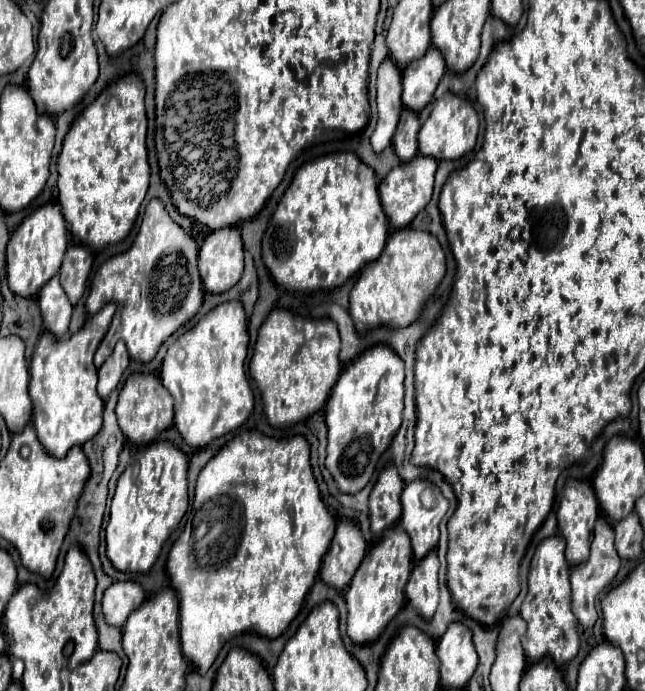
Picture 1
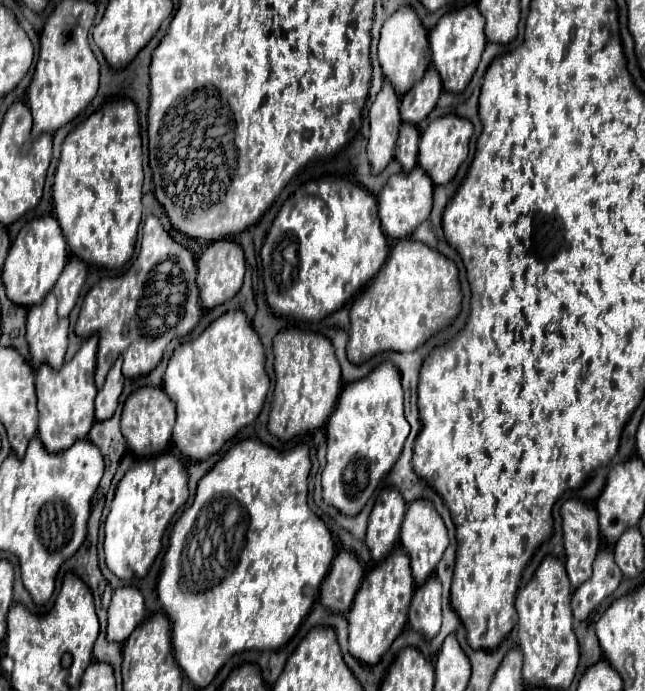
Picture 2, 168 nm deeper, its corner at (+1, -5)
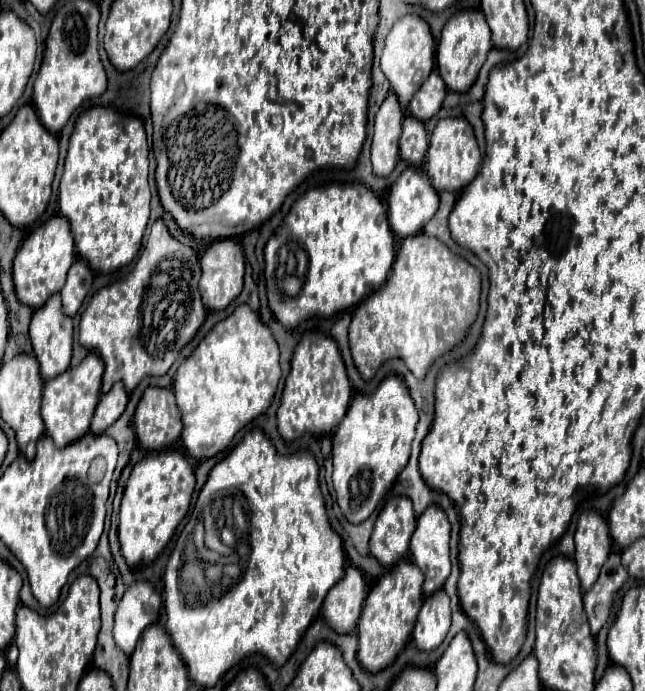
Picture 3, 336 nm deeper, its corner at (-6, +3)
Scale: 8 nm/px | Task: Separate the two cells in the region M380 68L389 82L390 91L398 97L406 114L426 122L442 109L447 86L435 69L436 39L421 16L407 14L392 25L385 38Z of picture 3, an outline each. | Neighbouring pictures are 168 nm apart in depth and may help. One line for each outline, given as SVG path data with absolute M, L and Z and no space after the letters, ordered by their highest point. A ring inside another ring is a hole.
M407 14L392 25L383 50L380 63L383 76L389 82L390 91L398 97L400 107L406 110L415 92L435 70L436 39L421 16Z
M435 69L408 103L406 114L426 122L442 109L442 102L447 95L447 86Z

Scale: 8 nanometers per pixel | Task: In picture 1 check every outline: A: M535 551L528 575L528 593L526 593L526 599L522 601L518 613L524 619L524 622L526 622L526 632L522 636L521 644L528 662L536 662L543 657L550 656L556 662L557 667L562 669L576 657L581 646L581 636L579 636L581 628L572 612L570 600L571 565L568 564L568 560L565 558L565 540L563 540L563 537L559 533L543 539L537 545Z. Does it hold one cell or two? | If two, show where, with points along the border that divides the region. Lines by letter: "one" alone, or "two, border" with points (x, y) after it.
A: one

